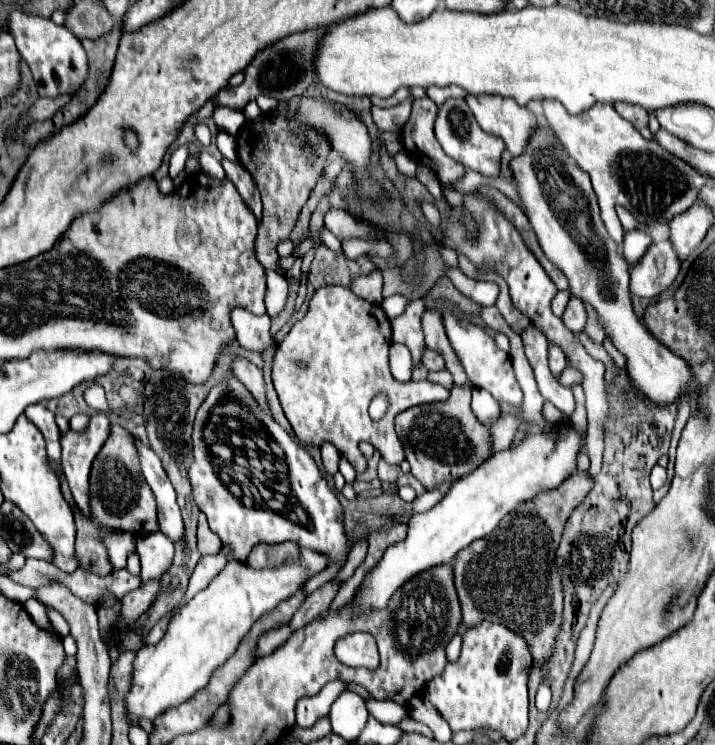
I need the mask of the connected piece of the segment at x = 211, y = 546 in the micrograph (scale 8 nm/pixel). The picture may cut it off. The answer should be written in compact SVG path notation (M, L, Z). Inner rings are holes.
M202 514L200 522L198 522L198 550L200 550L200 554L202 556L218 554L220 546L222 544L218 540L218 536L210 532L207 518Z

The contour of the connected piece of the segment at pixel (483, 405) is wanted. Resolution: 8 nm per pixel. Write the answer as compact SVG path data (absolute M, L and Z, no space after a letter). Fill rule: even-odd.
M474 388L472 390L472 404L470 404L472 412L476 414L476 418L482 422L482 424L490 424L492 420L498 420L500 418L500 404L496 404L496 400L492 396L488 396L488 392L484 390L478 390Z

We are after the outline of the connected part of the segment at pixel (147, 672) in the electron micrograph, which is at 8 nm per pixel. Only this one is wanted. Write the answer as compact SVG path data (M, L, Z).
M298 548L298 558L286 560L276 568L256 570L238 562L228 562L226 568L174 616L158 644L148 644L138 650L132 686L126 694L130 724L136 726L138 718L154 720L164 710L182 704L194 692L204 688L212 672L236 652L252 624L256 624L256 620L266 612L274 610L280 602L292 598L328 564L328 556L310 548Z

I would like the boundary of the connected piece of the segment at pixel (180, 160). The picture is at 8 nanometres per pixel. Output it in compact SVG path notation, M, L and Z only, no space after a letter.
M180 146L180 148L174 150L174 154L170 158L170 178L176 178L178 172L184 170L186 158L188 158L188 148L186 146Z

